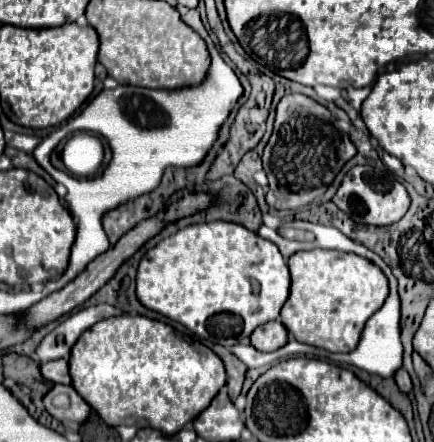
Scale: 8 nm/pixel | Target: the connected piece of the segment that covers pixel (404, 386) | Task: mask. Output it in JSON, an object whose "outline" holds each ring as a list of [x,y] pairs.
{"outline":[[[400,368],[398,372],[394,372],[394,380],[396,380],[396,384],[398,384],[398,388],[402,392],[408,394],[412,390],[412,380],[410,380],[410,376],[408,376],[408,372],[404,368]]]}

